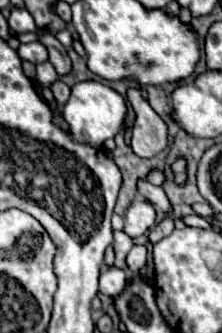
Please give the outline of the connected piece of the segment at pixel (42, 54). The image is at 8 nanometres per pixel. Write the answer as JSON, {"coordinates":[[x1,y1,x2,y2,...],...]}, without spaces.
{"coordinates":[[40,41,20,45,18,55,20,55,22,59,26,59,26,61,32,61,34,65,38,65,38,63,42,63,42,61,48,59,48,51,46,51,46,47,44,47]]}

